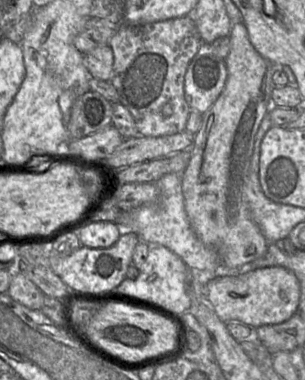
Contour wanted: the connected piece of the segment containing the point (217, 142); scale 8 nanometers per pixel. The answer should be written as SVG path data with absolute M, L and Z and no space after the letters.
M243 22L233 25L229 37L226 83L217 100L202 115L202 125L194 134L191 158L182 173L182 193L185 211L197 237L216 251L222 265L240 267L261 257L269 244L250 214L247 177L256 134L268 113L267 71L272 65L256 51Z

